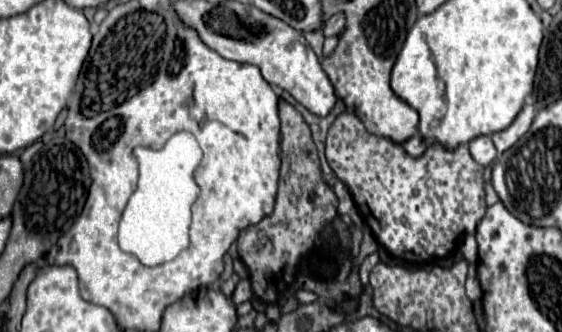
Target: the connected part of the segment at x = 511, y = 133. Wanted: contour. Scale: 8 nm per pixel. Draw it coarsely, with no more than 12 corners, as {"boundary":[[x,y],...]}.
{"boundary":[[532,104],[506,130],[492,136],[500,154],[528,132],[534,114]]}

